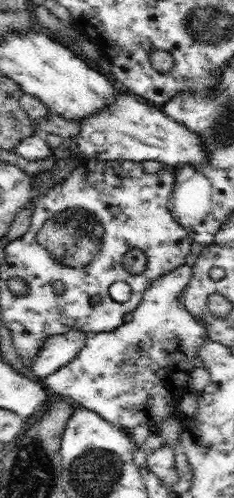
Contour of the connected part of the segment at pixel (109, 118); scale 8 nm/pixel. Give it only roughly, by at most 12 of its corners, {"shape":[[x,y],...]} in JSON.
{"shape":[[122,89],[80,124],[80,158],[156,160],[209,155],[196,133]]}

